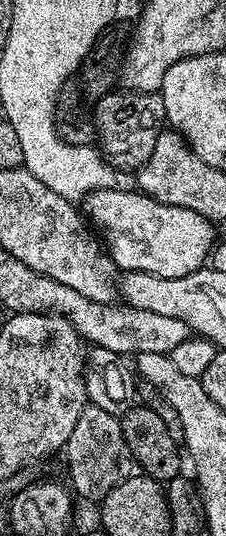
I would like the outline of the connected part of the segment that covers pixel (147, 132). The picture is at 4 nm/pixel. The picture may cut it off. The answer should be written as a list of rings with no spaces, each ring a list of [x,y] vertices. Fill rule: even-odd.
[[[110,90],[92,105],[91,119],[97,130],[95,144],[114,170],[121,174],[133,174],[145,165],[151,156],[151,150],[155,150],[159,134],[166,127],[163,98],[160,92],[117,91]]]

